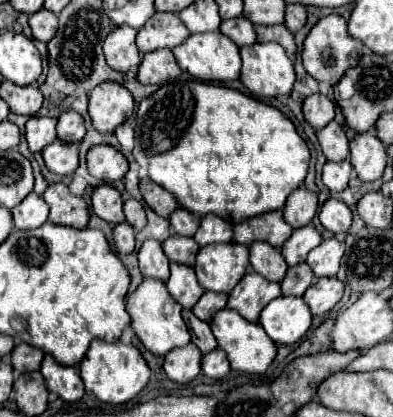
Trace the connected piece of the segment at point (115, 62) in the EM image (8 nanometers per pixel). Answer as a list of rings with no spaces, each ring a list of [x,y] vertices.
[[[130,26],[114,28],[104,40],[104,56],[110,68],[118,72],[128,72],[140,64],[142,56],[136,48],[136,30]]]

